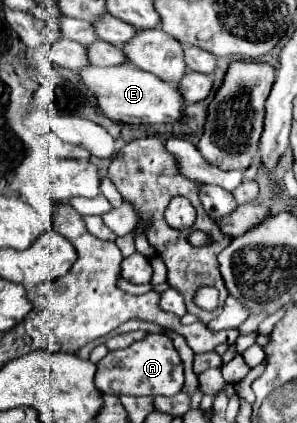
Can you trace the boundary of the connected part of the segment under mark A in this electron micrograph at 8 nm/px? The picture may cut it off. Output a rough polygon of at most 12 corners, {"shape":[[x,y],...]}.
{"shape":[[164,334],[108,352],[94,376],[114,396],[174,396],[184,364]]}

